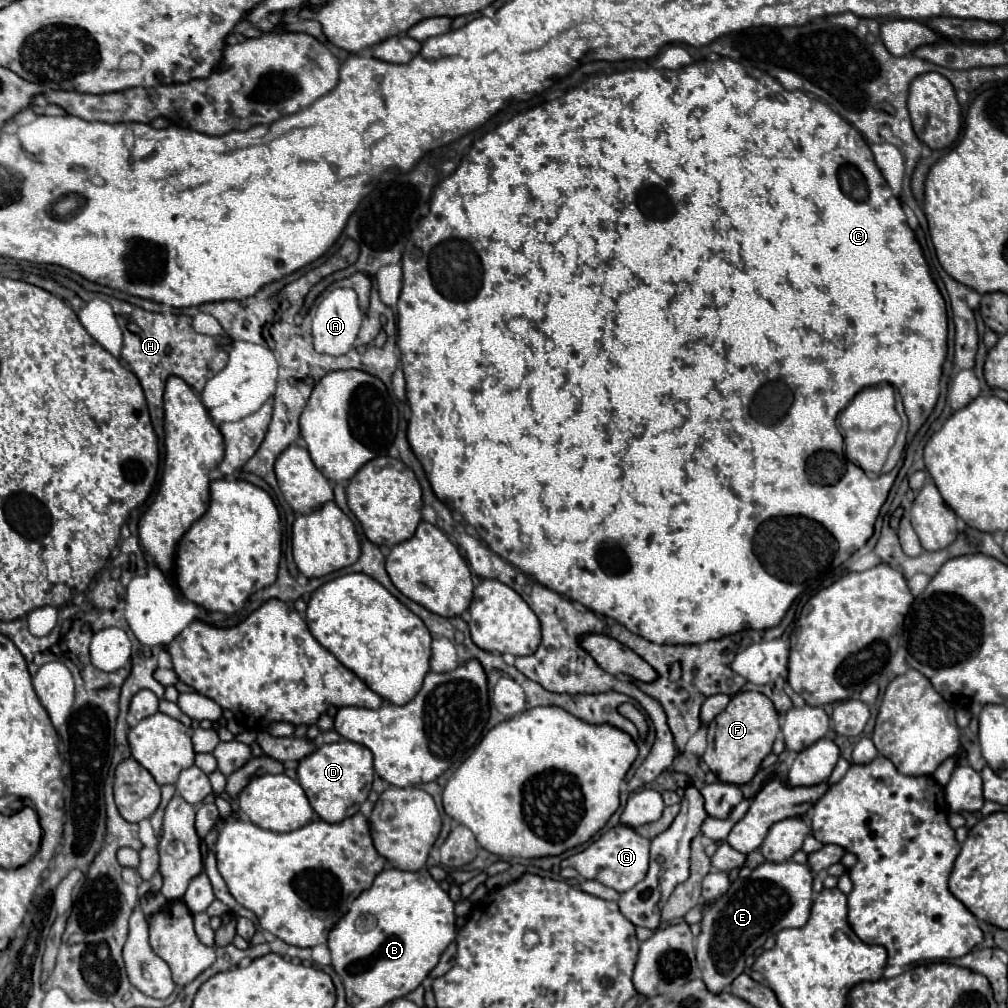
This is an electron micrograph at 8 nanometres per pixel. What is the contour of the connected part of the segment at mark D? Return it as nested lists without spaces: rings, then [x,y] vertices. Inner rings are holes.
[[[339,741],[323,745],[305,759],[299,761],[297,781],[303,787],[315,813],[327,823],[339,823],[359,811],[359,805],[367,799],[373,783],[373,757],[371,751],[353,741]]]

